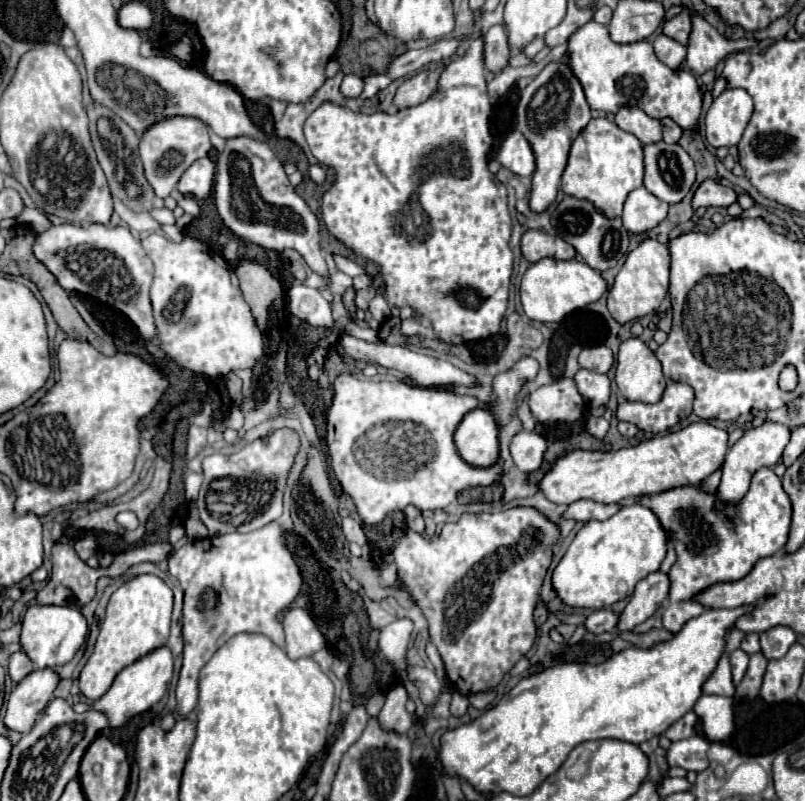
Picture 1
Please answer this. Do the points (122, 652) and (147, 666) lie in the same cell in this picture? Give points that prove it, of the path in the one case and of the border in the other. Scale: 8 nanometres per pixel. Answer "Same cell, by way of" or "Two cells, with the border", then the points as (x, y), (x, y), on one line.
Two cells, with the border (93, 703), (102, 698), (109, 690), (119, 671), (132, 665), (141, 657), (146, 657), (149, 653), (155, 652), (155, 649), (166, 646)

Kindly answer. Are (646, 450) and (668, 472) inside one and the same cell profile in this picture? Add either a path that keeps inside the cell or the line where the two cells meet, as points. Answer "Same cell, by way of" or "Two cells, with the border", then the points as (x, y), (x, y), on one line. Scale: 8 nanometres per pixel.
Same cell, by way of (654, 457), (667, 457)

